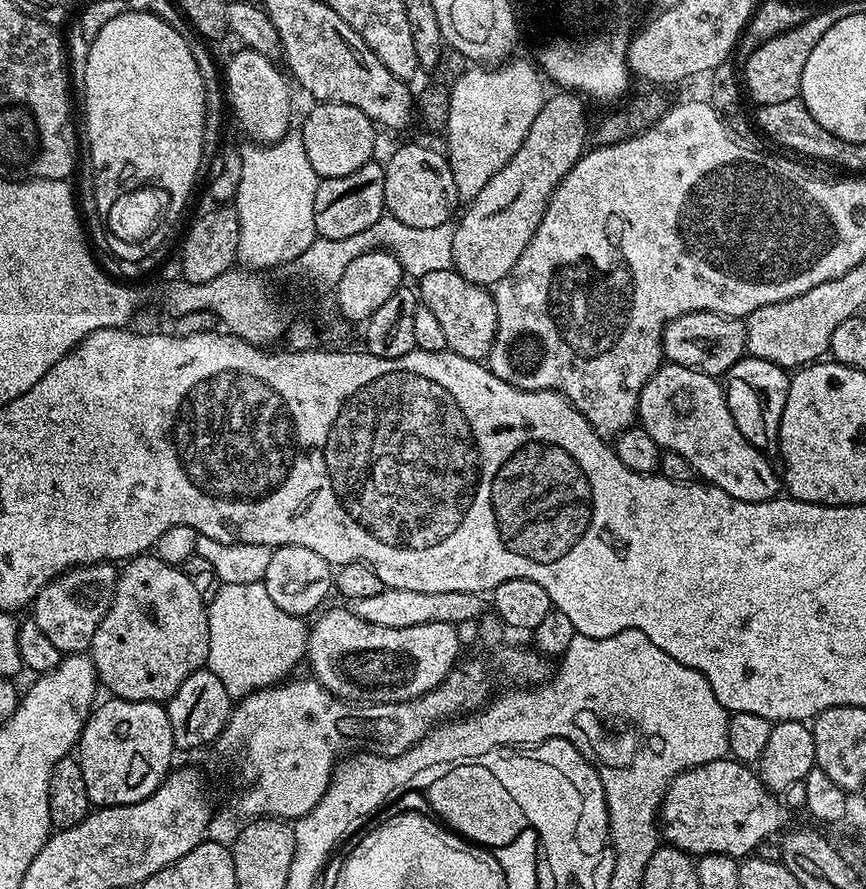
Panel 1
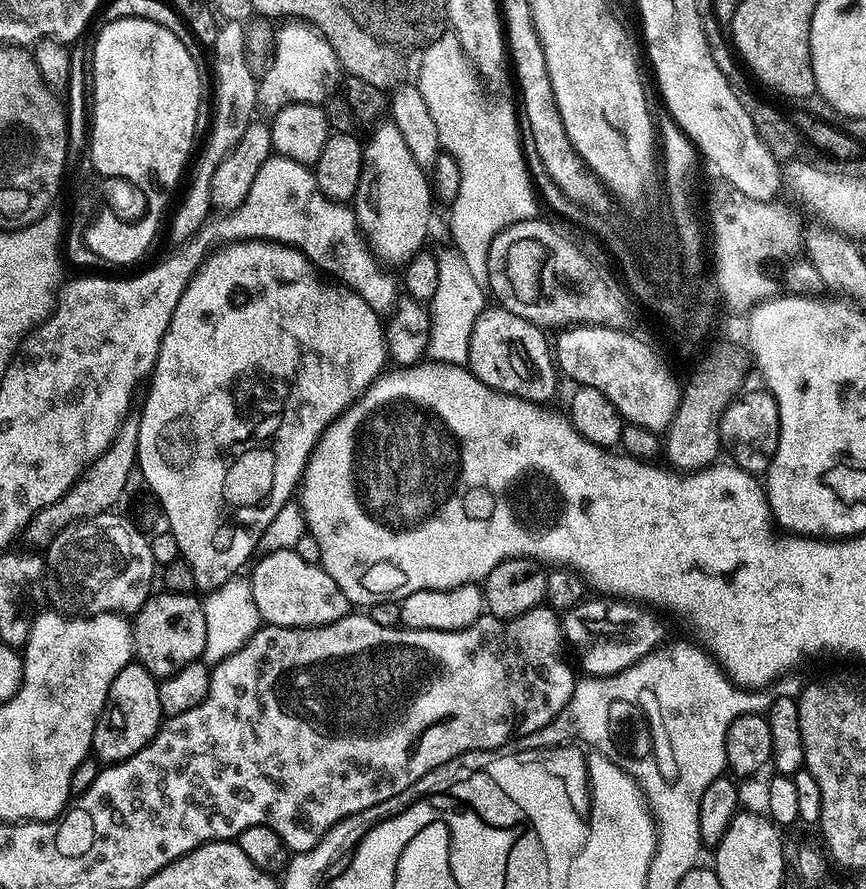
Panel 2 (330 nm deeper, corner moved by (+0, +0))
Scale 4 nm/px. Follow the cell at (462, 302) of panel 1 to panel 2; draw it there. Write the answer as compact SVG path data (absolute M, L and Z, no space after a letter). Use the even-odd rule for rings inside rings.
M485 307L471 334L467 367L495 392L531 404L547 405L547 400L556 392L558 369L550 340L544 337L544 332L541 325L531 324L526 318L518 318L518 314L507 312L505 308Z

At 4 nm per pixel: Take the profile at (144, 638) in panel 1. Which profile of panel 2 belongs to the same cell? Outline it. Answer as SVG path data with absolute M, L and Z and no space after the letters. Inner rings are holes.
M161 591L153 595L135 613L132 624L134 656L150 670L150 674L163 678L178 674L182 666L201 659L206 646L206 614L201 597L196 594L174 594Z

